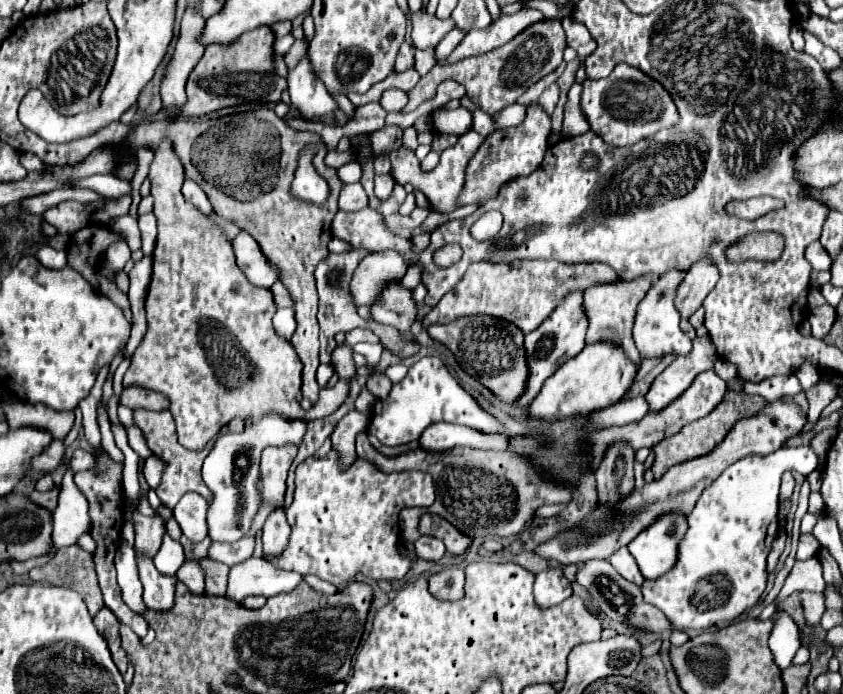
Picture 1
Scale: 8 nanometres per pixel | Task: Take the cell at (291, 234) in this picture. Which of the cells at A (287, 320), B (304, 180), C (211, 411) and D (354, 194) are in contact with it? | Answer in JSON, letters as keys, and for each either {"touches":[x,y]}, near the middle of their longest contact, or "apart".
{"A":{"touches":[296,323]},"B":{"touches":[316,172]},"C":{"touches":[174,152]},"D":{"touches":[339,196]}}

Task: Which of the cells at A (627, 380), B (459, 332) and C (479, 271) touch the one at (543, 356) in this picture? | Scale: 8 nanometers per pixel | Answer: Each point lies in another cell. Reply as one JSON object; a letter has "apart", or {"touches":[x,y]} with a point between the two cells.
{"A":{"touches":[554,373]},"B":{"touches":[528,369]},"C":{"touches":[554,309]}}

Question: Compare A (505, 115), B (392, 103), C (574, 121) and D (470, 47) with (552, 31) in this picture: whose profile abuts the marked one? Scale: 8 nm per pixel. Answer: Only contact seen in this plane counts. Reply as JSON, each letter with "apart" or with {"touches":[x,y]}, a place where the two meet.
{"A":{"touches":[503,107]},"B":{"touches":[407,102]},"C":"apart","D":{"touches":[492,49]}}

